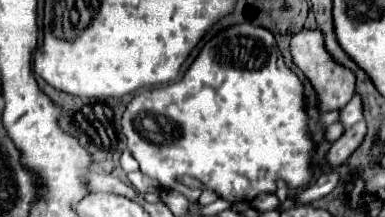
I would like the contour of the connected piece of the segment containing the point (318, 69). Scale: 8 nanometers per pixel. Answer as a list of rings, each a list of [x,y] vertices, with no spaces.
[[[302,29],[292,37],[290,51],[294,57],[294,63],[306,73],[306,77],[312,81],[314,89],[320,95],[320,111],[332,111],[342,109],[354,95],[356,89],[356,73],[344,65],[340,65],[326,49],[324,35],[320,29]]]

